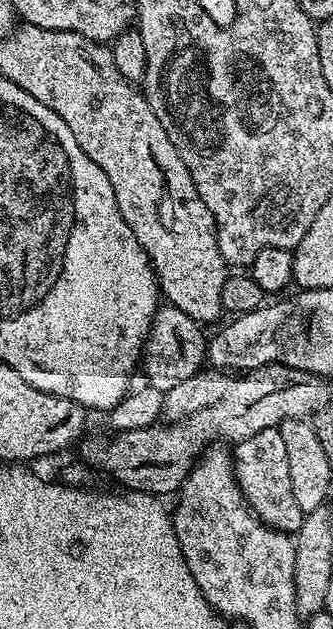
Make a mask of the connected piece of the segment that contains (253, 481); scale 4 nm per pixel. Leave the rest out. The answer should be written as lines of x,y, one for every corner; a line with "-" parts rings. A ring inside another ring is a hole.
281,429
256,432
256,436
245,438
233,447
234,476
246,501
269,525
287,532
297,532
302,527
304,511
298,507
290,487
288,472
288,452
284,448
-
272,444
278,444
280,450
274,450

